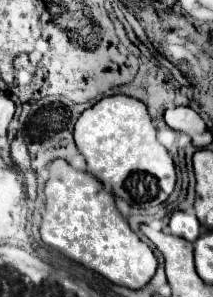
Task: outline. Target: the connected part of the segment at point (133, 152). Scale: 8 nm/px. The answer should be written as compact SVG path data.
M126 95L104 97L102 101L98 101L96 105L92 105L90 109L86 109L80 115L80 119L76 121L76 127L74 127L74 141L88 163L88 171L102 183L110 185L112 193L130 205L156 207L156 205L164 203L168 199L168 195L174 191L174 185L176 185L174 161L168 155L166 147L158 143L156 129L150 121L148 109L142 101L136 101L134 97L126 97Z

